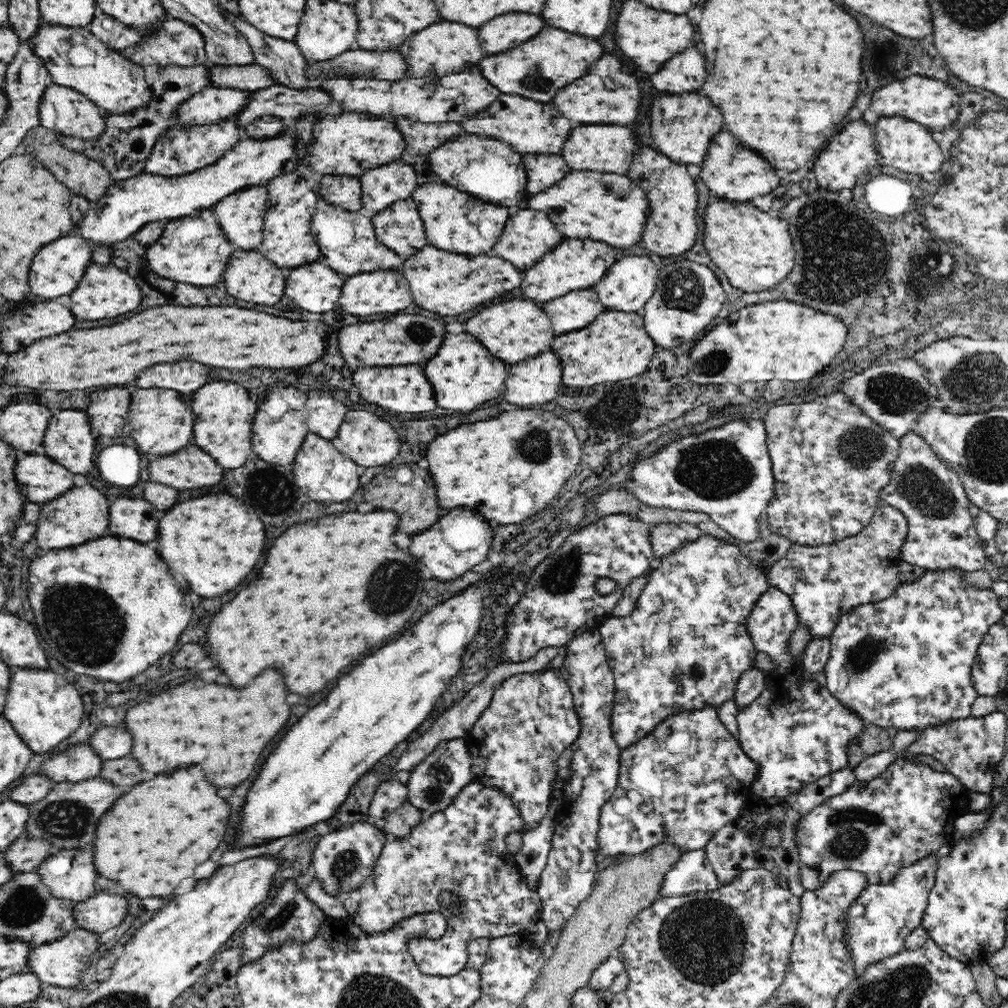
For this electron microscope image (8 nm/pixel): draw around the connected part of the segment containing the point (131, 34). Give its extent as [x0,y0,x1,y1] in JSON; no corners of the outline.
[88,9,140,52]

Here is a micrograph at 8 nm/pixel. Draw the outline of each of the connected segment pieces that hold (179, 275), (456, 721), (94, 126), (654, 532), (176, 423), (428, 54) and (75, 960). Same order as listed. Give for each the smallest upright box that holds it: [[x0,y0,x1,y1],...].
[[148,210,232,286],[388,646,558,777],[39,84,106,142],[647,522,702,562],[124,388,194,454],[398,22,482,76],[27,929,99,988]]

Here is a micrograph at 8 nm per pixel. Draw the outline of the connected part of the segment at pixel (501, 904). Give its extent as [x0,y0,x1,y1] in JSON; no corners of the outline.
[348,780,539,977]

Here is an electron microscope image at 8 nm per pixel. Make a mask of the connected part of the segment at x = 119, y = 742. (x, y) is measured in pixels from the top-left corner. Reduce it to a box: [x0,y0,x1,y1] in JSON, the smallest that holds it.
[84,728,130,760]

